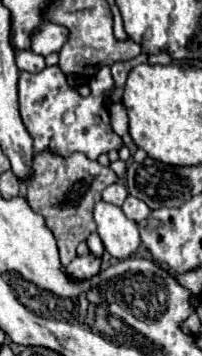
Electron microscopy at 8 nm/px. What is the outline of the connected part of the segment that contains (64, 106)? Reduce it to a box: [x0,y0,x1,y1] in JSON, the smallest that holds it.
[19,66,121,160]

